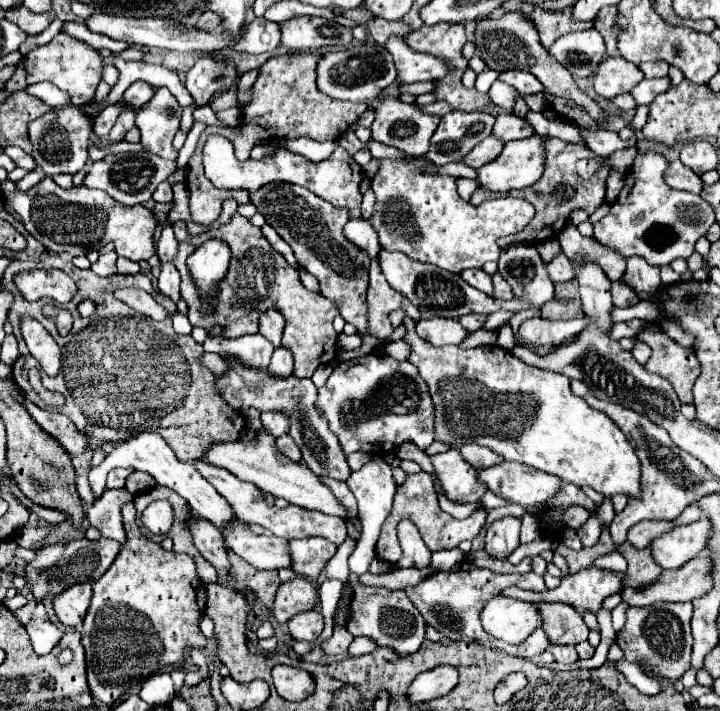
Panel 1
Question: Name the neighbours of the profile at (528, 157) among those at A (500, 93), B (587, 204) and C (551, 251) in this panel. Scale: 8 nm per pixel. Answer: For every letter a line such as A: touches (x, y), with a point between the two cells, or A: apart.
A: apart
B: touches (542, 173)
C: apart

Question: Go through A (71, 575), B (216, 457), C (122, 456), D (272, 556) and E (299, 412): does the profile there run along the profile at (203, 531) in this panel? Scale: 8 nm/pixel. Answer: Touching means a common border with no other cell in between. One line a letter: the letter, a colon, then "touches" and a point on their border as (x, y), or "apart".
A: apart
B: apart
C: touches (209, 521)
D: touches (224, 540)
E: apart

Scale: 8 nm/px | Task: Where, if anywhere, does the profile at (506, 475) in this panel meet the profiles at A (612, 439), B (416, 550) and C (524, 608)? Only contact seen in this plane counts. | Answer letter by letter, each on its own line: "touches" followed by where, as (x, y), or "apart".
A: touches (536, 468)
B: apart
C: apart

